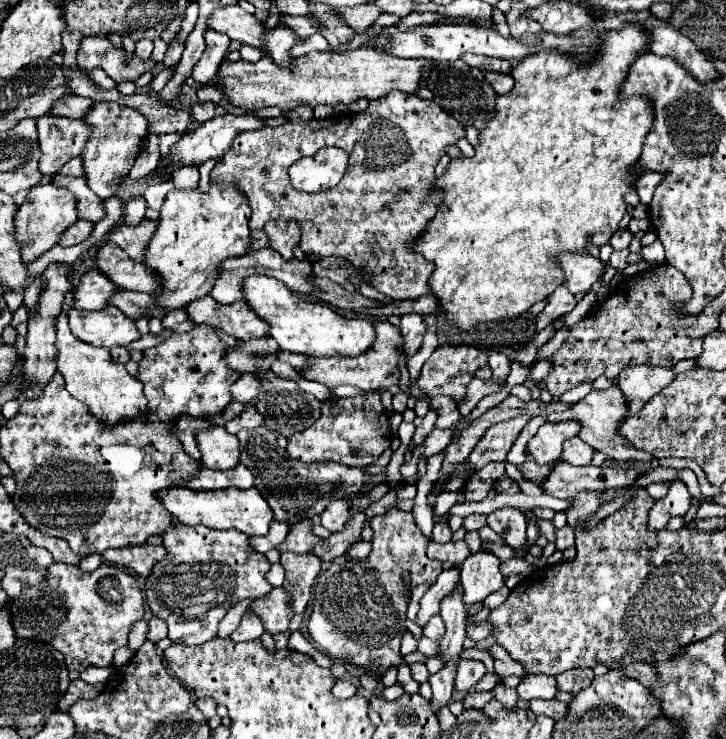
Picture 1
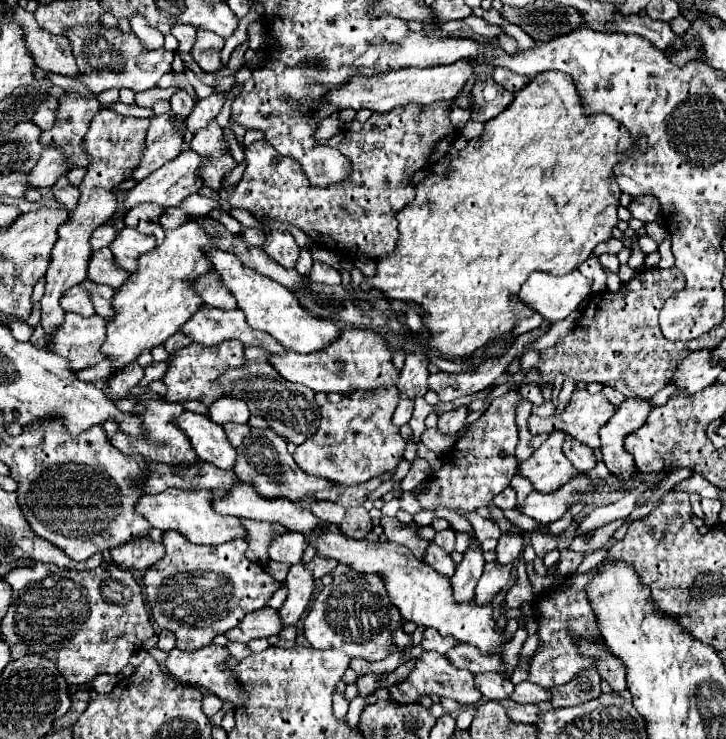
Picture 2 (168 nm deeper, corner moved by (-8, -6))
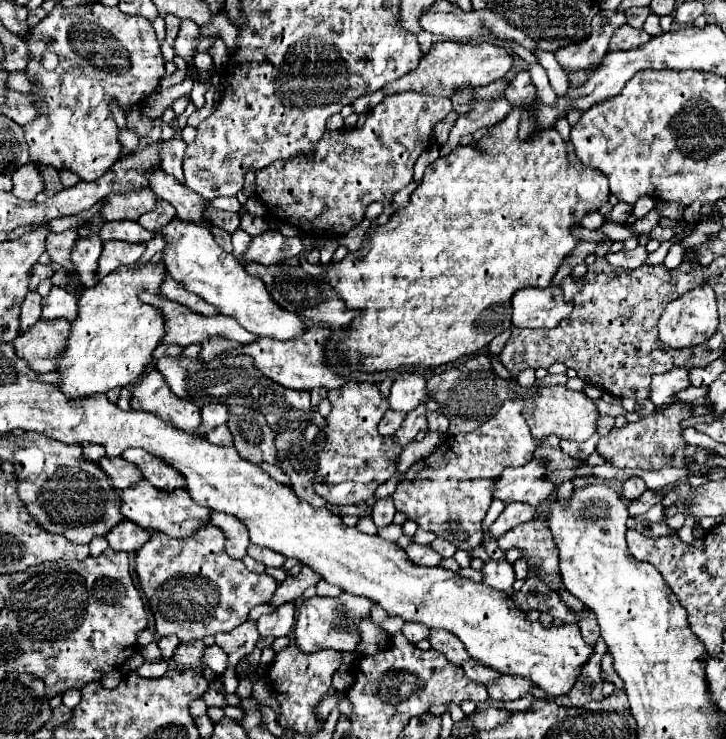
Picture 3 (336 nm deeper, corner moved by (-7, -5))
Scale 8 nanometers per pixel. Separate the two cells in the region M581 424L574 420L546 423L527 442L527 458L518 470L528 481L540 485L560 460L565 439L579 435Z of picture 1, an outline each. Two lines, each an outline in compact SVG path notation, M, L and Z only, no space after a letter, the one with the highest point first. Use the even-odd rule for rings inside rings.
M574 420L546 423L527 442L526 455L537 465L553 465L560 460L565 439L579 435L581 424Z
M527 455L525 462L518 466L518 470L528 481L540 485L545 480L545 477L549 475L549 472L553 470L554 466L558 464L558 462L562 461L556 461L553 465L537 465L537 462L534 462L533 458L530 458L530 456Z

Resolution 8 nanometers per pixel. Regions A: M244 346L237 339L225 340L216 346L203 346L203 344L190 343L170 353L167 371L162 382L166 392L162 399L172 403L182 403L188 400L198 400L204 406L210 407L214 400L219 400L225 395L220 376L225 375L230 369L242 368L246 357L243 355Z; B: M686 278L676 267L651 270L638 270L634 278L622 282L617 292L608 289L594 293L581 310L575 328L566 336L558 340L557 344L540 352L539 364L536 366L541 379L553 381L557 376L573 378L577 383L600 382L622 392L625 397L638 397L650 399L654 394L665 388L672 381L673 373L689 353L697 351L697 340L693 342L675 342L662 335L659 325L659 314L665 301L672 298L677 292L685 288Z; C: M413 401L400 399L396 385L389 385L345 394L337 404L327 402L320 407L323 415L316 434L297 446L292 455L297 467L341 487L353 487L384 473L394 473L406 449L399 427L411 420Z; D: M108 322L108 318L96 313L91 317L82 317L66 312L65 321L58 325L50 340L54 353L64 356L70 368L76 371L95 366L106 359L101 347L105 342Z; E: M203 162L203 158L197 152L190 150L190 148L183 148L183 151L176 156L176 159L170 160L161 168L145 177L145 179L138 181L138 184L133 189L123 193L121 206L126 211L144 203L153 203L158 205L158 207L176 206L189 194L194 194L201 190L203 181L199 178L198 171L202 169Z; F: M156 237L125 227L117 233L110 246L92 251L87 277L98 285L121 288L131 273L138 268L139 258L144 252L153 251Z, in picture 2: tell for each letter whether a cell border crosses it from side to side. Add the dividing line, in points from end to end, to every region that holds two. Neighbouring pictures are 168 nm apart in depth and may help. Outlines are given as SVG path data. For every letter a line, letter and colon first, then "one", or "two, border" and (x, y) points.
A: one
B: one
C: two, border (400, 399), (392, 413), (392, 422), (398, 427)
D: one
E: one
F: two, border (108, 247), (113, 254), (113, 261), (130, 273)

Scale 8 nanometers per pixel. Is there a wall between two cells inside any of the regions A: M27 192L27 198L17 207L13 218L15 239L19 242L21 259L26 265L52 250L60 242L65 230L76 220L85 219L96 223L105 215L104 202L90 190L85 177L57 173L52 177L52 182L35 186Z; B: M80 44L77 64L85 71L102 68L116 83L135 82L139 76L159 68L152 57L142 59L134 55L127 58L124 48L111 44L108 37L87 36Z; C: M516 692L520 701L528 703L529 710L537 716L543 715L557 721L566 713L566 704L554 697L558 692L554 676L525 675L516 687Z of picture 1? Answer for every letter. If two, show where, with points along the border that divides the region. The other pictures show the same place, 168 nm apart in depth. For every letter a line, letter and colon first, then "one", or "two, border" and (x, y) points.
A: two, border (51, 182), (67, 189), (72, 194), (78, 218)
B: one
C: two, border (554, 697), (551, 699), (535, 698), (527, 702)

